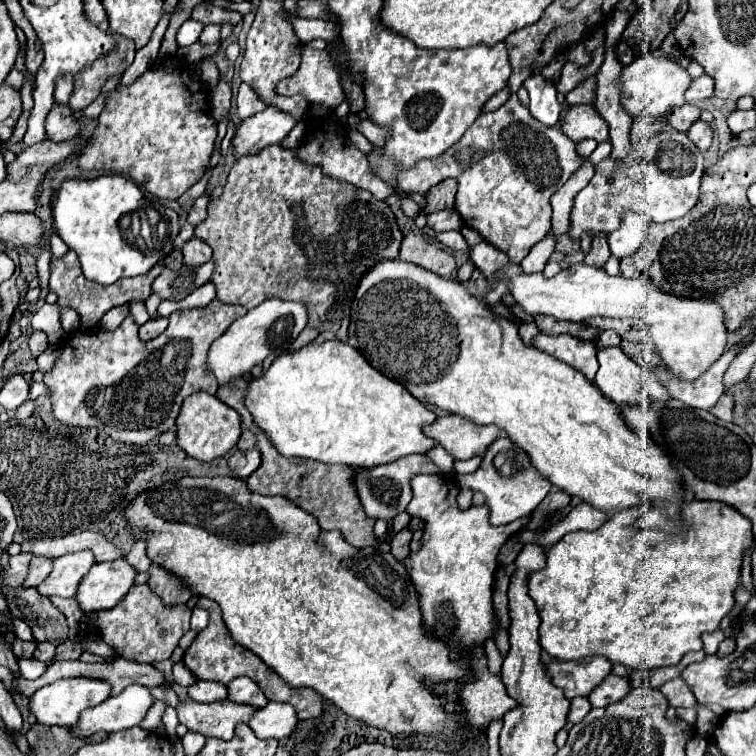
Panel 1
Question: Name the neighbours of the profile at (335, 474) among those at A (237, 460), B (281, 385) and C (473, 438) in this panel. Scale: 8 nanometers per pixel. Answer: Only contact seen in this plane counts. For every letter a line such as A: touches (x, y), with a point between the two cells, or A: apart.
A: touches (258, 466)
B: touches (302, 457)
C: apart

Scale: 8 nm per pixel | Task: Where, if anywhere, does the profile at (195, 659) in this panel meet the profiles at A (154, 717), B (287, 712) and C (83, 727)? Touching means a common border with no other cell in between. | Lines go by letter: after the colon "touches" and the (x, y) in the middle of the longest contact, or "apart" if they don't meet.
A: apart
B: touches (286, 703)
C: apart

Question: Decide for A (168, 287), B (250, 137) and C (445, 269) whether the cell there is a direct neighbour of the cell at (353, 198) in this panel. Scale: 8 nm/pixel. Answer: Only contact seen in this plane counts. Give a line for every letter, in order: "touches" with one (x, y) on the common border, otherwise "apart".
A: touches (213, 271)
B: touches (259, 151)
C: touches (400, 246)

